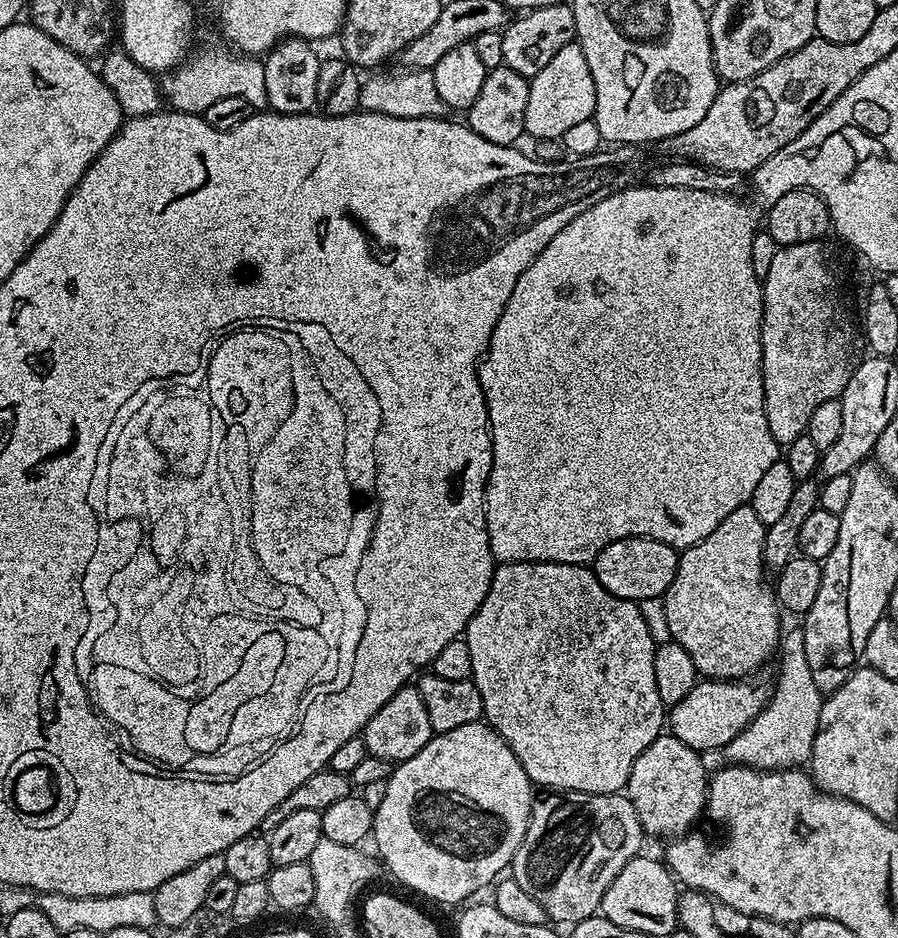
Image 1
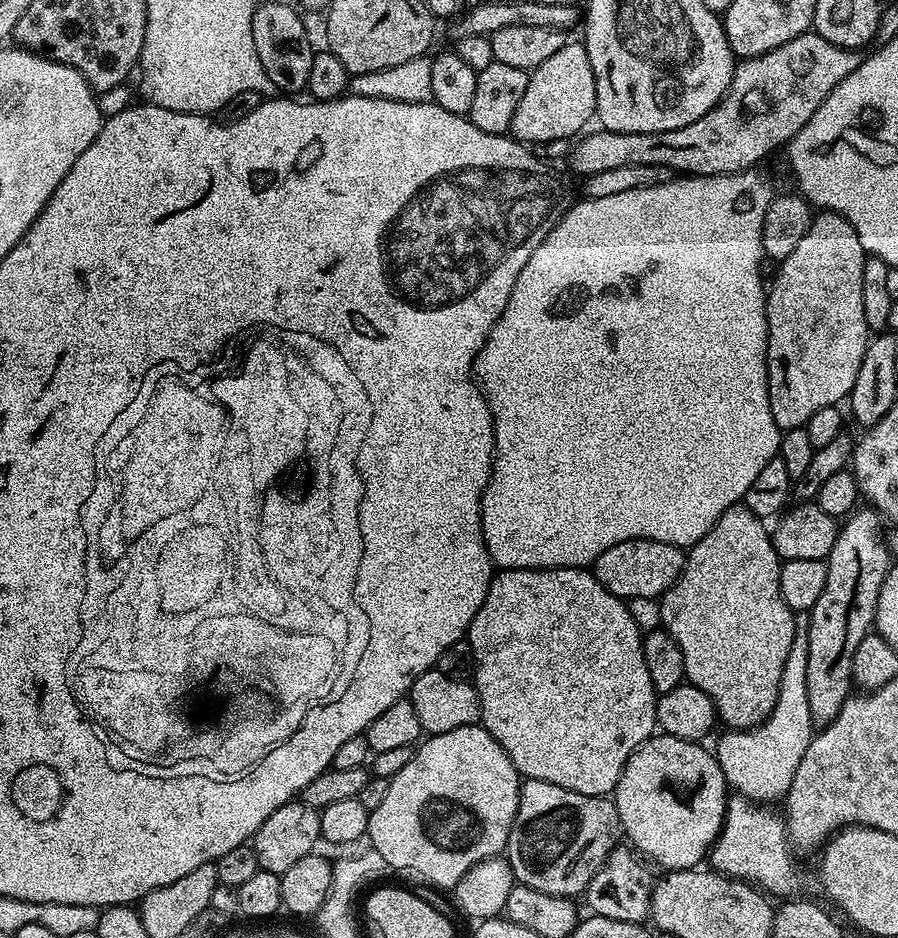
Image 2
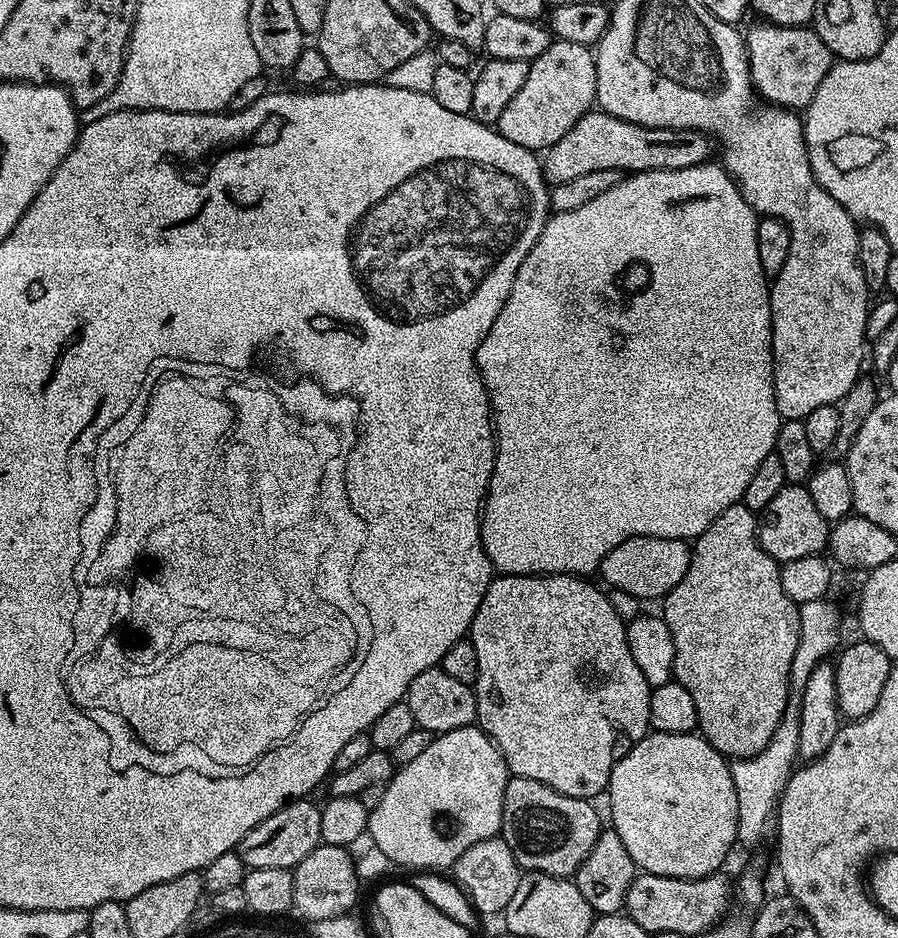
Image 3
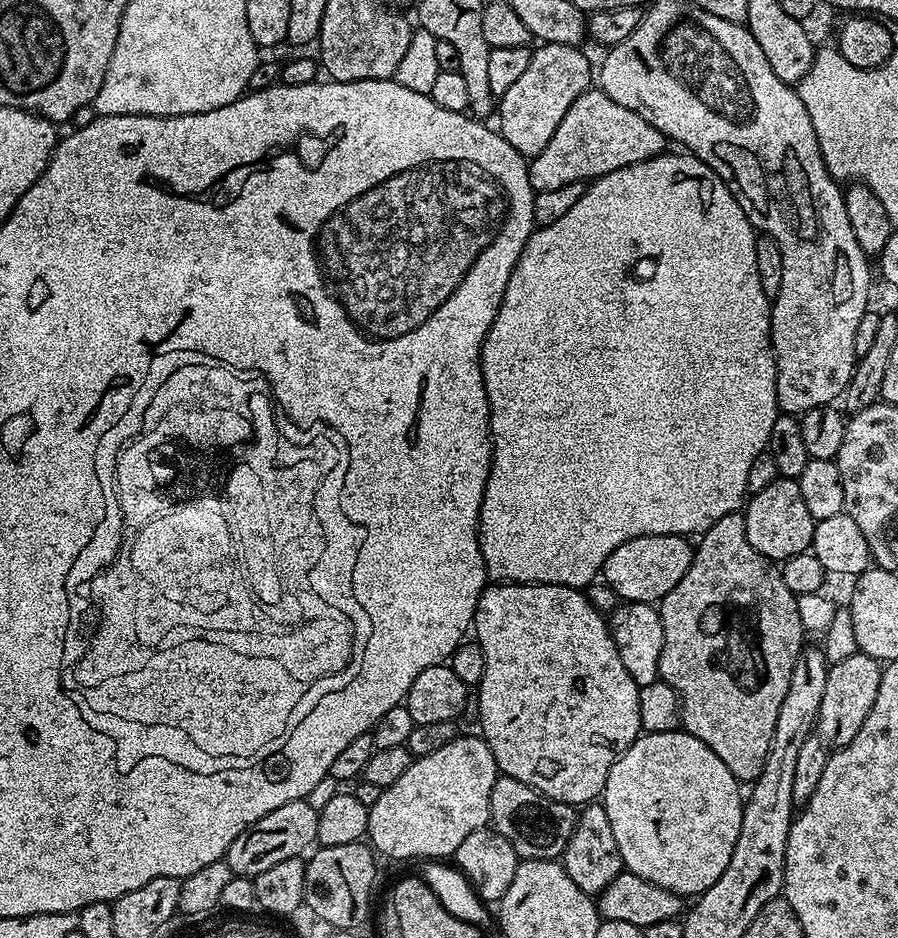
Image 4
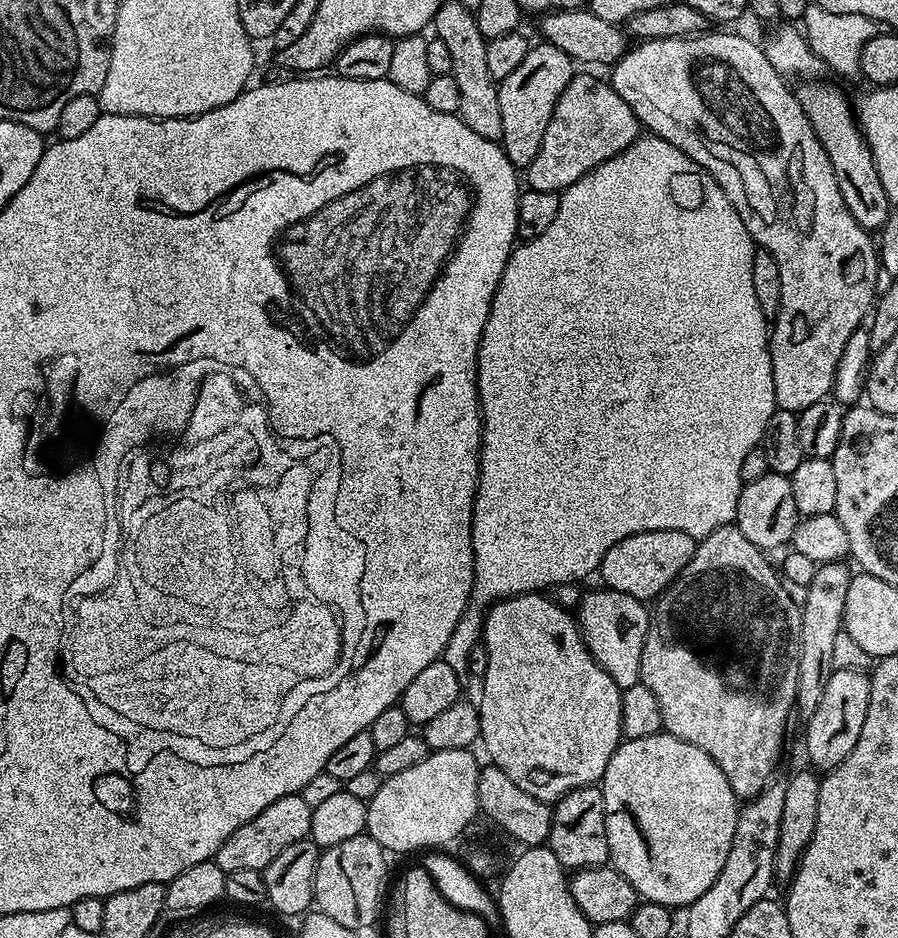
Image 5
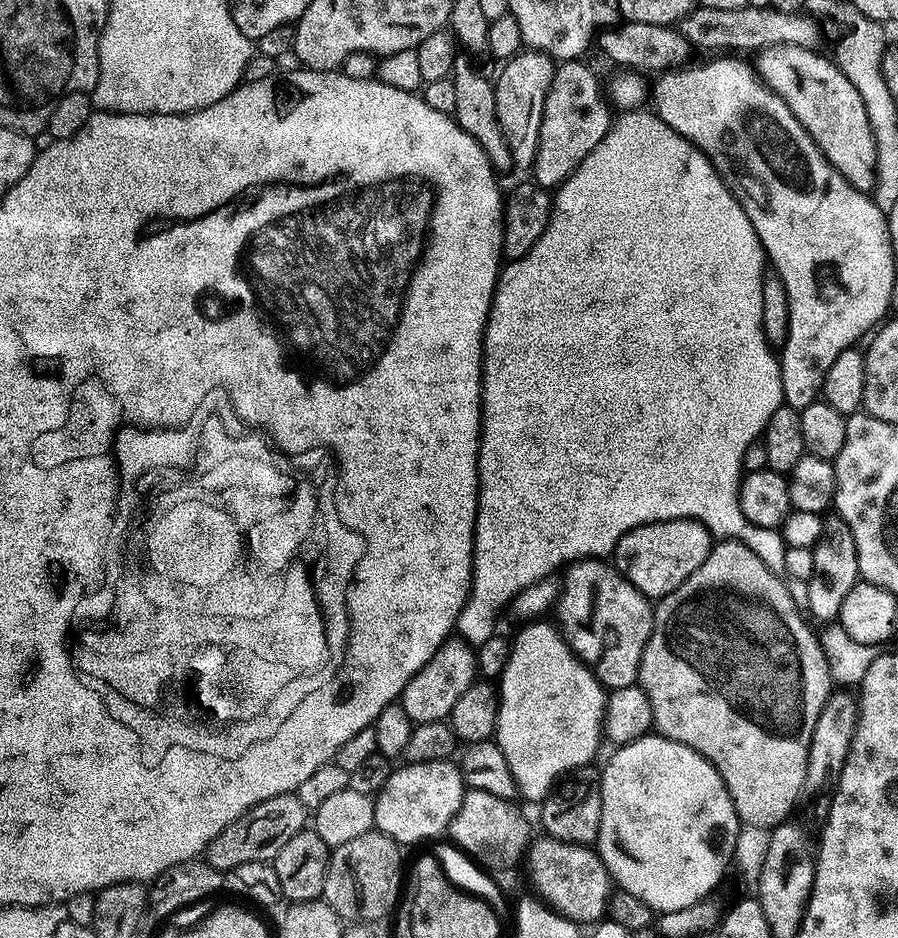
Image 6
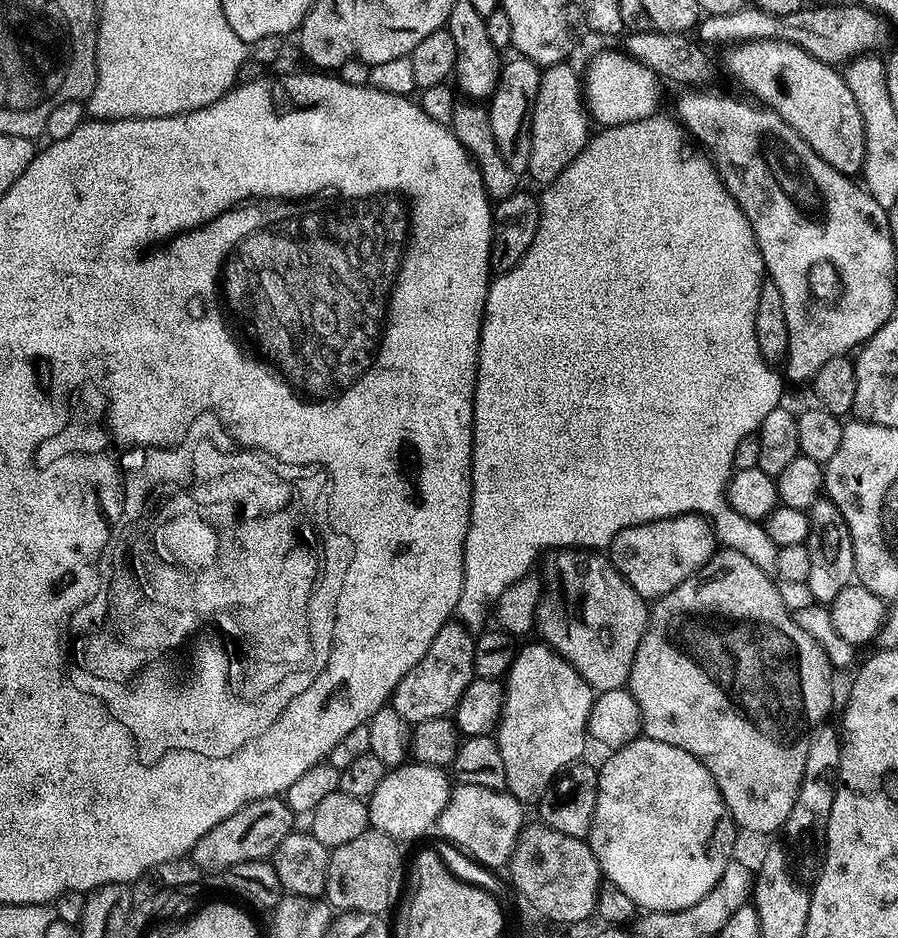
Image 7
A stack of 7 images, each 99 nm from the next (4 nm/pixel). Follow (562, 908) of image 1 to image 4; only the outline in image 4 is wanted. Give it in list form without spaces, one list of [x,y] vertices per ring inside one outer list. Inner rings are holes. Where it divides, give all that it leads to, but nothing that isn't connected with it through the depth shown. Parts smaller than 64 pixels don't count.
[[[503,774],[497,775],[494,790],[490,790],[490,824],[500,832],[503,838],[513,846],[520,858],[525,860],[554,860],[563,857],[566,846],[570,842],[570,834],[574,834],[574,826],[578,815],[577,809],[560,800],[552,800],[538,790],[526,786],[526,782],[518,782],[518,778],[510,778]]]

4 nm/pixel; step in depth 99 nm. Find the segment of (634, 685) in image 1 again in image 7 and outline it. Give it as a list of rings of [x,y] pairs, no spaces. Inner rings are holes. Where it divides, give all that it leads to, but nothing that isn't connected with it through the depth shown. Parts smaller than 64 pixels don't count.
[[[543,642],[519,649],[506,675],[504,714],[494,739],[506,766],[506,788],[514,798],[539,801],[540,795],[584,752],[594,690],[554,649]]]

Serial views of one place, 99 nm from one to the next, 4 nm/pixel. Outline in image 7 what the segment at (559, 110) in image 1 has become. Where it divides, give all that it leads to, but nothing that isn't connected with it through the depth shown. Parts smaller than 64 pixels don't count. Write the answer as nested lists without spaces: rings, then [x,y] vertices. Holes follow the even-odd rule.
[[[515,58],[503,65],[496,89],[492,92],[487,105],[490,118],[490,130],[494,130],[494,142],[498,142],[498,150],[502,154],[502,162],[514,170],[517,178],[523,177],[528,171],[530,162],[530,126],[534,102],[538,98],[541,65],[532,60]]]

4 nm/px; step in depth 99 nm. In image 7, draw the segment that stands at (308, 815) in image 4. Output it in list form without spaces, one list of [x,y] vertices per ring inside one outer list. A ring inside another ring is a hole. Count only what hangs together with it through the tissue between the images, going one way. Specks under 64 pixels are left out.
[[[280,796],[255,800],[230,814],[230,818],[218,822],[218,826],[214,826],[206,834],[202,834],[202,838],[192,848],[190,858],[204,874],[222,874],[230,866],[238,866],[238,862],[268,860],[282,842],[282,838],[294,831],[292,819],[292,809]]]

